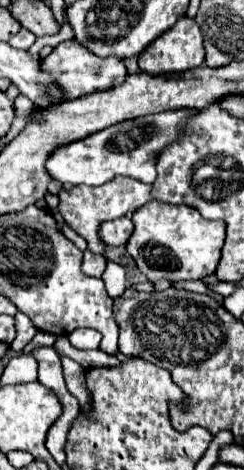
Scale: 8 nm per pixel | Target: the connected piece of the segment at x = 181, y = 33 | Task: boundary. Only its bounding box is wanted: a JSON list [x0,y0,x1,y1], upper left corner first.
[139,16,205,74]

